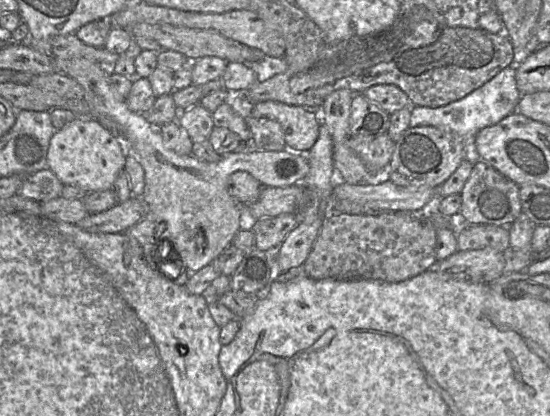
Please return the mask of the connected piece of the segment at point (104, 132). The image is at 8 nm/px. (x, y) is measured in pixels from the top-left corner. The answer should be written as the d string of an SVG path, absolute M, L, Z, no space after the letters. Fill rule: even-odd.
M77 117L71 123L52 136L47 153L48 169L50 169L64 185L73 185L86 192L112 189L117 176L124 170L127 150L118 135L114 135L97 119Z

